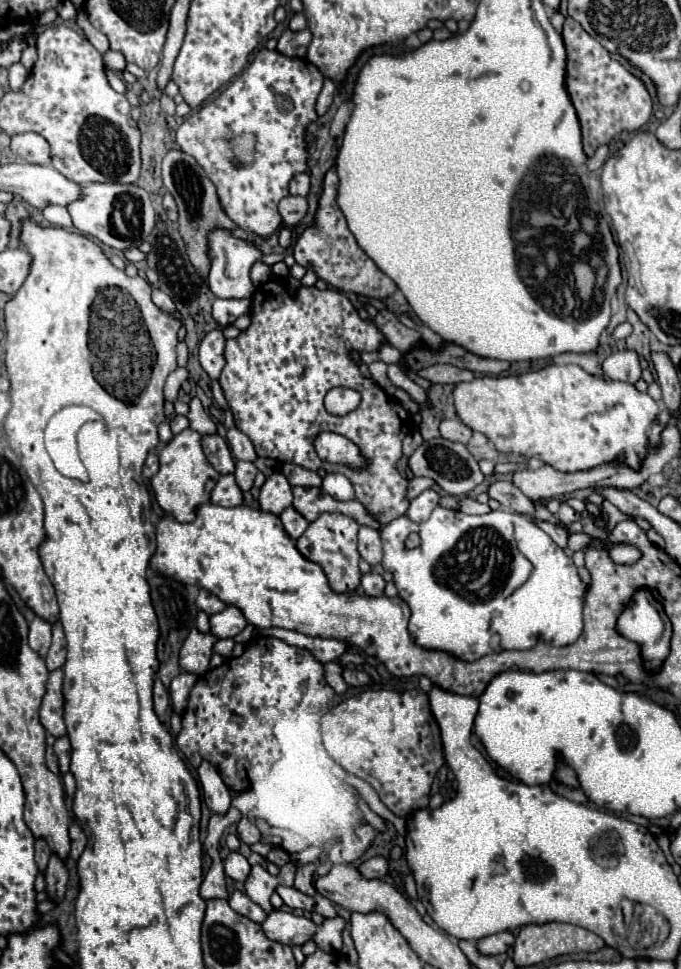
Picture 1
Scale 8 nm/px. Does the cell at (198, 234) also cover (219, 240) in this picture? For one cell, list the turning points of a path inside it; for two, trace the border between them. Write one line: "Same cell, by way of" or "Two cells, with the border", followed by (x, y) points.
Two cells, with the border (207, 282), (209, 270), (212, 266), (212, 258), (209, 256), (208, 235), (213, 230), (229, 230), (235, 238), (243, 238), (244, 241), (256, 244)

